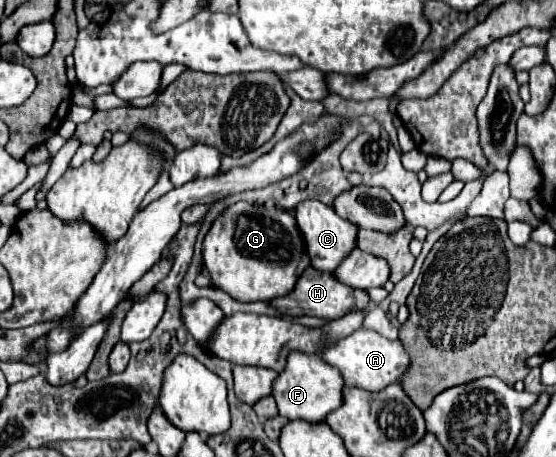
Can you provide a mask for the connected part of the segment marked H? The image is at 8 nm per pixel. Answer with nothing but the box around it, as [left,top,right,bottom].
[269,266,369,320]

